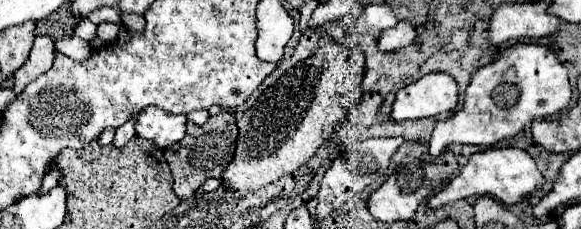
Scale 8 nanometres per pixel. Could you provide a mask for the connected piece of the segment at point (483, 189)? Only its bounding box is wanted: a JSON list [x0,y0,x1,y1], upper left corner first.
[428,147,544,209]

